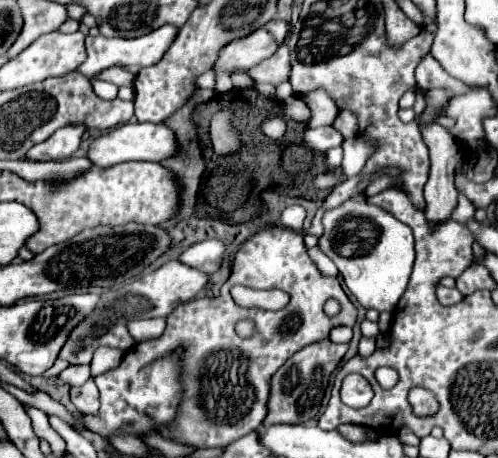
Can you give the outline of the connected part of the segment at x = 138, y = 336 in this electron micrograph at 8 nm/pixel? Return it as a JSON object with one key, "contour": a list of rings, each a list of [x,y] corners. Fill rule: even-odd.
{"contour":[[[138,319],[138,321],[128,323],[128,331],[136,343],[162,335],[164,327],[166,327],[164,319]]]}

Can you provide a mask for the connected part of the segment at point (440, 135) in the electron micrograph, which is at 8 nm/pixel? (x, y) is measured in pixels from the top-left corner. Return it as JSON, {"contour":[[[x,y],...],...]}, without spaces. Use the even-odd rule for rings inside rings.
{"contour":[[[428,89],[424,93],[424,99],[426,99],[426,109],[422,115],[416,115],[416,123],[420,127],[420,133],[422,133],[422,139],[428,147],[428,153],[430,153],[430,175],[428,175],[428,183],[424,187],[424,199],[426,199],[426,217],[430,223],[440,223],[444,219],[448,219],[452,215],[452,209],[456,207],[456,197],[458,197],[458,191],[454,187],[454,167],[456,167],[456,161],[460,157],[464,157],[464,151],[460,147],[460,143],[456,143],[452,139],[452,133],[448,129],[444,129],[436,119],[440,117],[440,107],[444,101],[448,101],[448,95],[450,91],[446,89]]]}

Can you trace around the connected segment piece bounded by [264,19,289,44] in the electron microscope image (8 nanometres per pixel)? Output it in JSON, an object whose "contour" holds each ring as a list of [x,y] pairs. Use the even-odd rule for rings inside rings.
{"contour":[[[273,19],[272,21],[268,22],[264,28],[267,29],[270,32],[270,27],[276,31],[276,35],[273,35],[276,41],[279,44],[283,44],[286,35],[289,31],[289,27],[285,21],[282,21],[280,19]]]}

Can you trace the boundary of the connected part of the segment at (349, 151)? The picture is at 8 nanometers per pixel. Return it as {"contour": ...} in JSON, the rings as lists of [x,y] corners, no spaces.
{"contour":[[[358,137],[346,139],[346,141],[342,143],[342,147],[344,147],[342,175],[344,175],[346,179],[350,179],[350,177],[354,177],[354,175],[358,175],[358,173],[362,171],[364,163],[366,163],[368,155],[372,155],[372,149],[374,149],[374,147],[368,145],[368,143],[364,143],[364,141],[358,139]]]}

